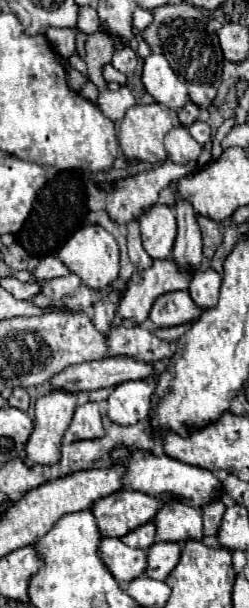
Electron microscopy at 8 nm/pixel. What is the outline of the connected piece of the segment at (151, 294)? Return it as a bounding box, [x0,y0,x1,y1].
[119,259,193,325]

